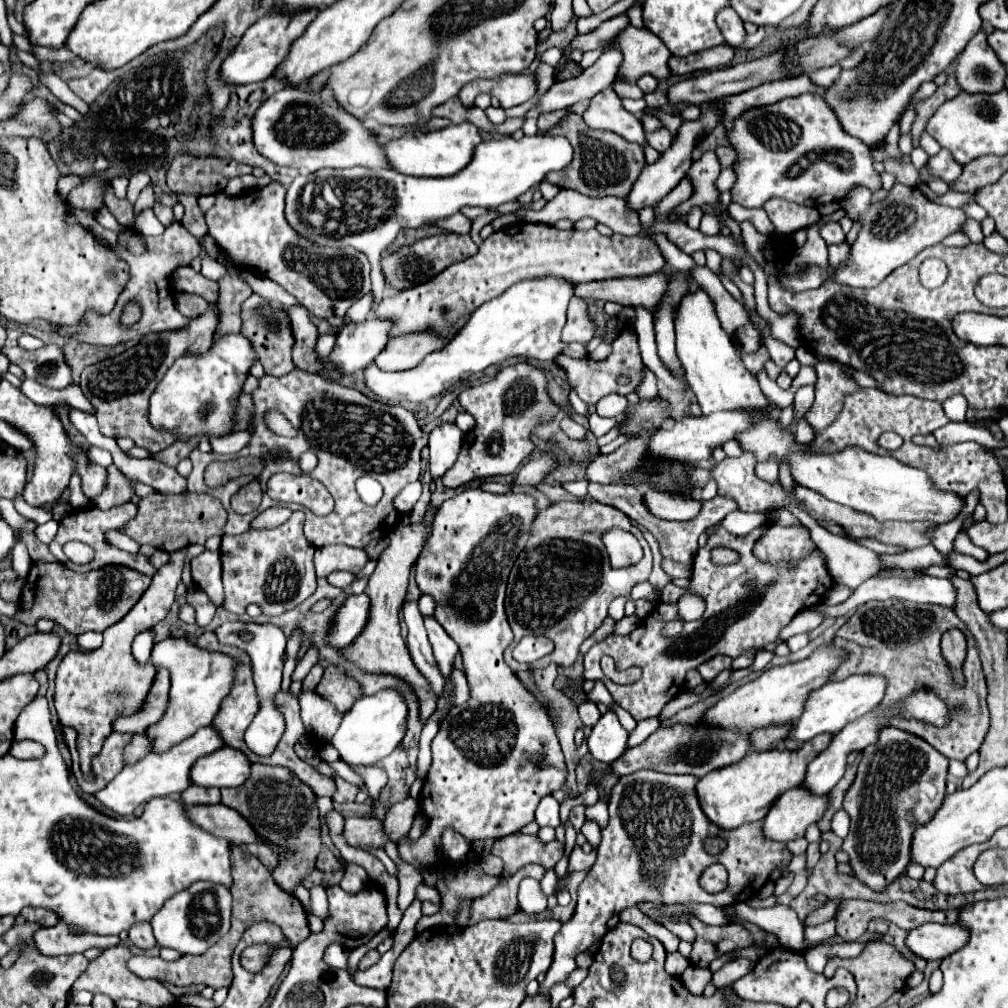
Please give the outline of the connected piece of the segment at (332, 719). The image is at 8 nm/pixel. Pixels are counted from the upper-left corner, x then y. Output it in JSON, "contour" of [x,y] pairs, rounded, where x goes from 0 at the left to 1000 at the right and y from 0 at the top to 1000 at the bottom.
{"contour":[[[312,684],[298,686],[298,711],[304,727],[317,737],[325,737],[333,727],[341,707],[333,705],[325,693],[315,689]]]}

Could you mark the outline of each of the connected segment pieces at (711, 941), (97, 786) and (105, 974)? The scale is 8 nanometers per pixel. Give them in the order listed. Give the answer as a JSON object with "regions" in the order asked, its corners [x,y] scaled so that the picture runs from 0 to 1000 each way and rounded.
{"regions":[[[[689,910],[682,915],[690,924],[690,934],[687,938],[687,949],[685,949],[687,957],[690,959],[702,959],[704,953],[714,949],[716,945],[734,939],[744,939],[748,936],[746,926],[738,918],[706,920]]],[[[63,721],[63,731],[67,737],[67,743],[71,747],[71,767],[77,775],[77,781],[83,787],[95,787],[103,783],[121,763],[123,763],[123,743],[131,735],[131,727],[111,727],[101,739],[101,745],[93,749],[91,753],[91,763],[95,767],[95,775],[87,777],[83,775],[79,767],[79,749],[75,745],[75,725],[71,721]]],[[[115,938],[115,939],[109,939],[109,941],[103,941],[95,951],[89,953],[87,961],[75,971],[75,975],[71,977],[73,983],[77,981],[85,981],[89,985],[103,985],[107,989],[111,989],[113,993],[115,991],[135,991],[143,997],[153,997],[153,999],[167,999],[167,997],[173,997],[173,989],[171,985],[157,973],[157,971],[139,971],[137,967],[133,967],[127,959],[125,959],[125,953],[131,949],[129,941],[123,939],[123,938]]]]}

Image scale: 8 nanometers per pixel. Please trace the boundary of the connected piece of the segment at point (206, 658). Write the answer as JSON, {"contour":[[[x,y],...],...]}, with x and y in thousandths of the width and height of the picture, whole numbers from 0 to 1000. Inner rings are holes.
{"contour":[[[171,630],[159,638],[153,638],[149,656],[153,662],[165,662],[169,666],[169,695],[165,707],[157,717],[145,723],[145,731],[151,739],[149,747],[163,747],[181,733],[190,731],[198,721],[206,721],[210,717],[222,689],[226,689],[230,680],[232,658],[220,648],[200,646],[190,636],[175,634]]]}

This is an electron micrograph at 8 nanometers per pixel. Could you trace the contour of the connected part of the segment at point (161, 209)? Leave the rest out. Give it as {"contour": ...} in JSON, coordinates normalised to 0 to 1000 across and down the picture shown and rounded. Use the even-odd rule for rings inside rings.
{"contour":[[[155,201],[155,203],[153,203],[153,211],[155,211],[155,215],[159,217],[159,221],[163,221],[163,223],[169,223],[169,221],[175,219],[169,205],[163,205],[163,203],[157,203],[157,201]]]}

